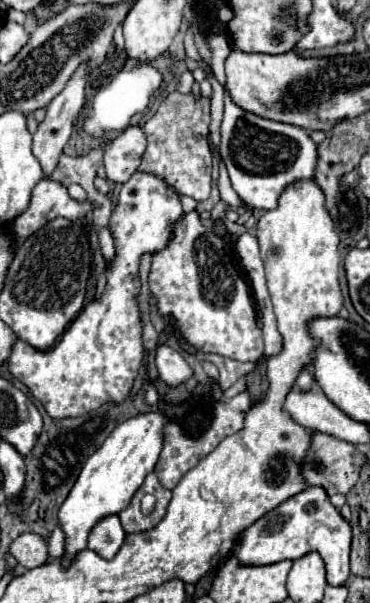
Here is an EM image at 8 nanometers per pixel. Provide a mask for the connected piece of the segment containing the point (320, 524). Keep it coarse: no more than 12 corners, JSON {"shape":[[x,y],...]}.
{"shape":[[305,488],[241,534],[241,566],[315,550],[327,582],[349,578],[351,526]]}

